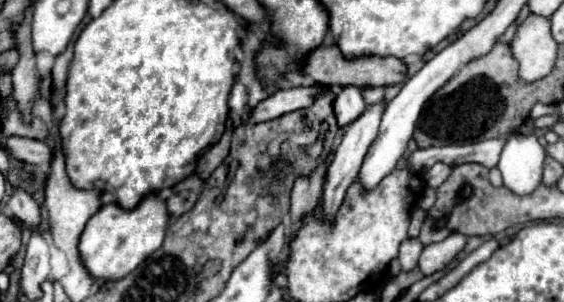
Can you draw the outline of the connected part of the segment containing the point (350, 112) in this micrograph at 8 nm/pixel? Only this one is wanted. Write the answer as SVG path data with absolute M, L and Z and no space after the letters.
M345 86L341 94L337 94L337 100L335 100L335 116L337 116L339 128L345 128L353 120L357 120L365 108L367 106L361 96L361 90L355 86Z

